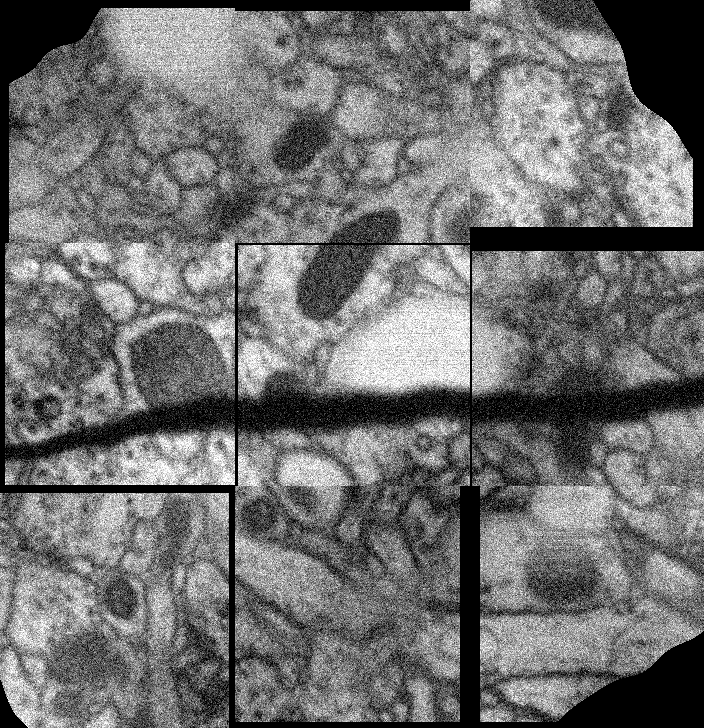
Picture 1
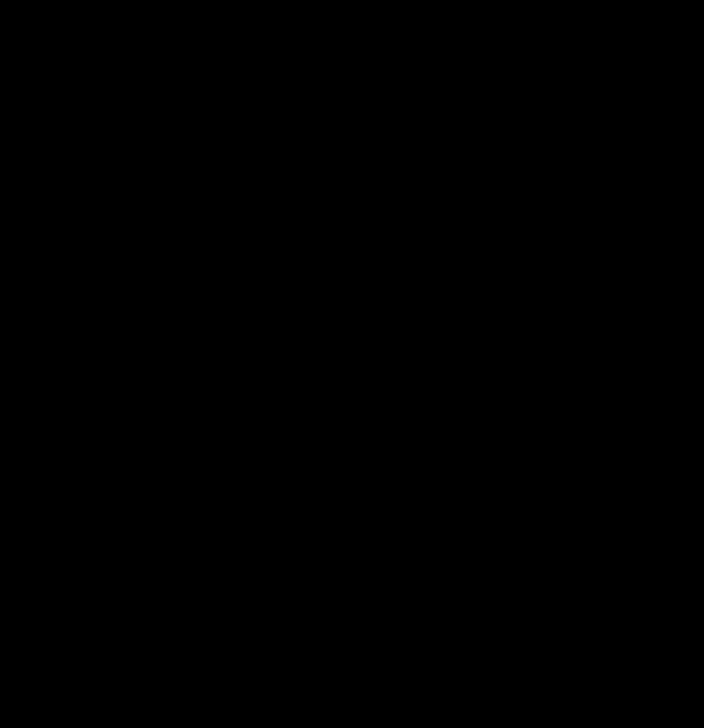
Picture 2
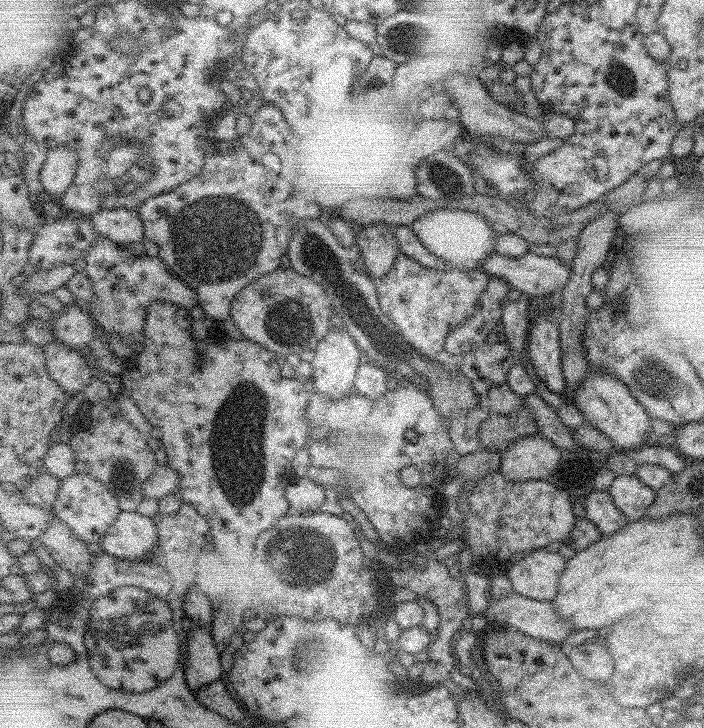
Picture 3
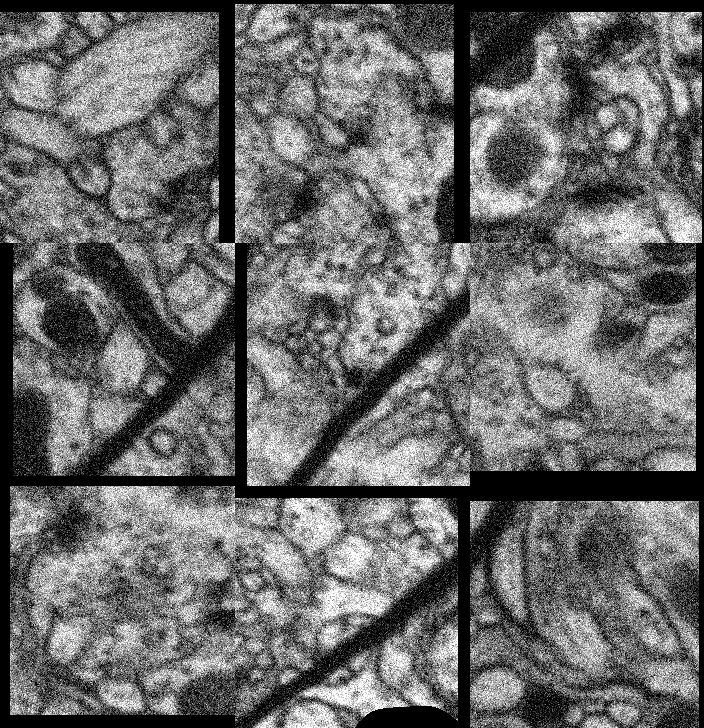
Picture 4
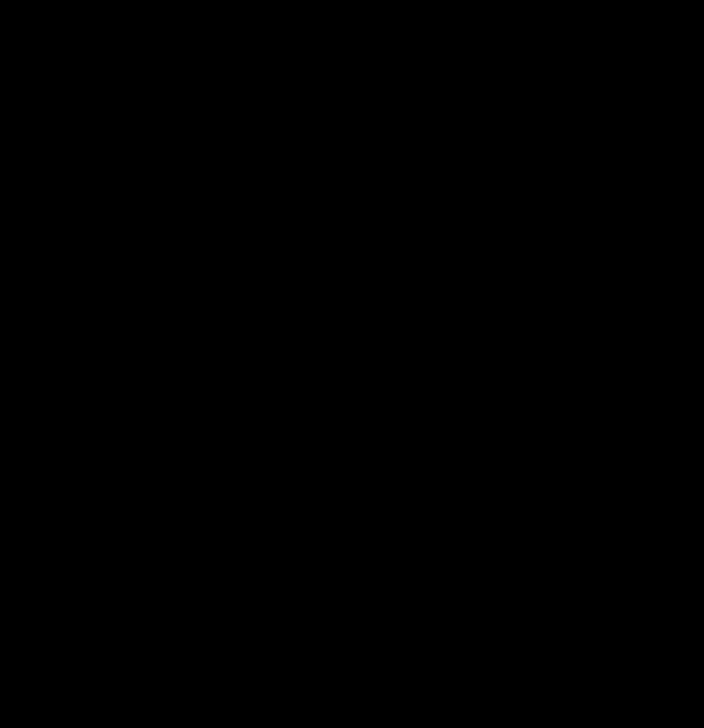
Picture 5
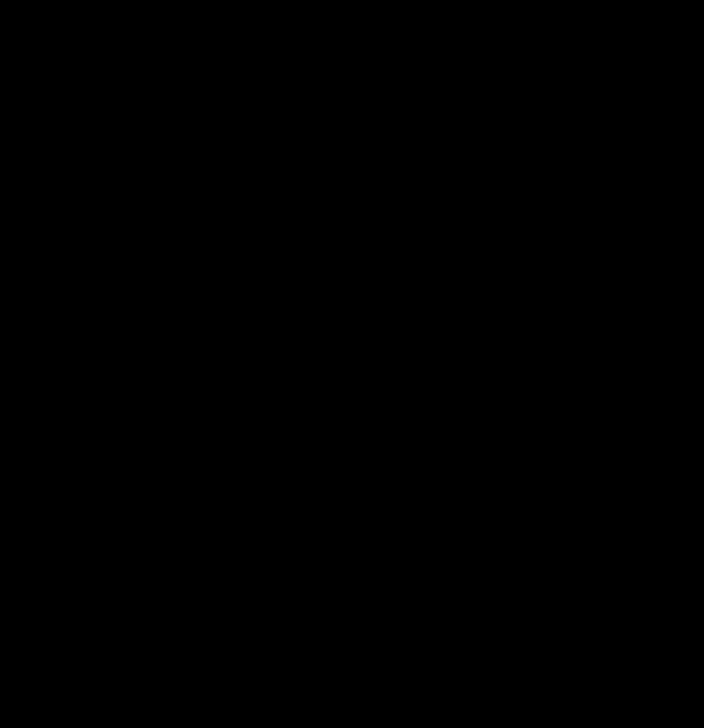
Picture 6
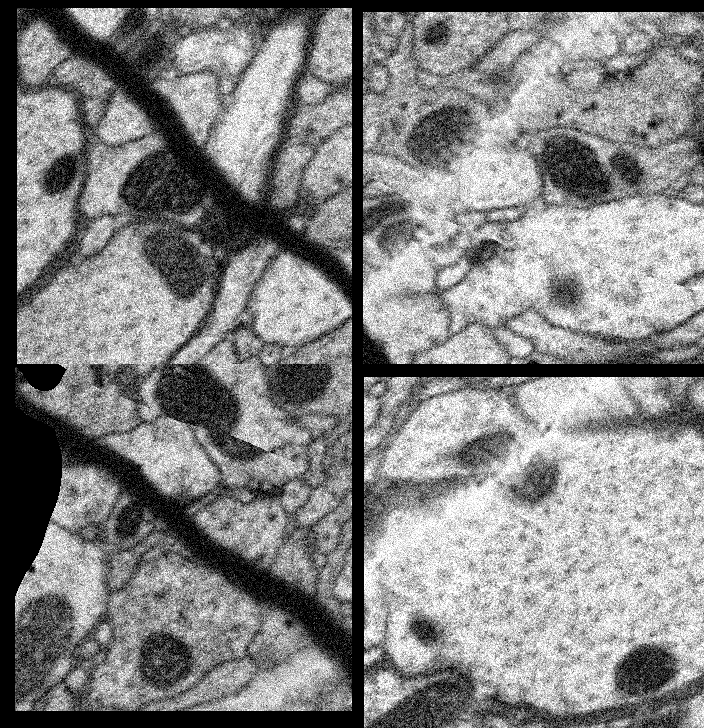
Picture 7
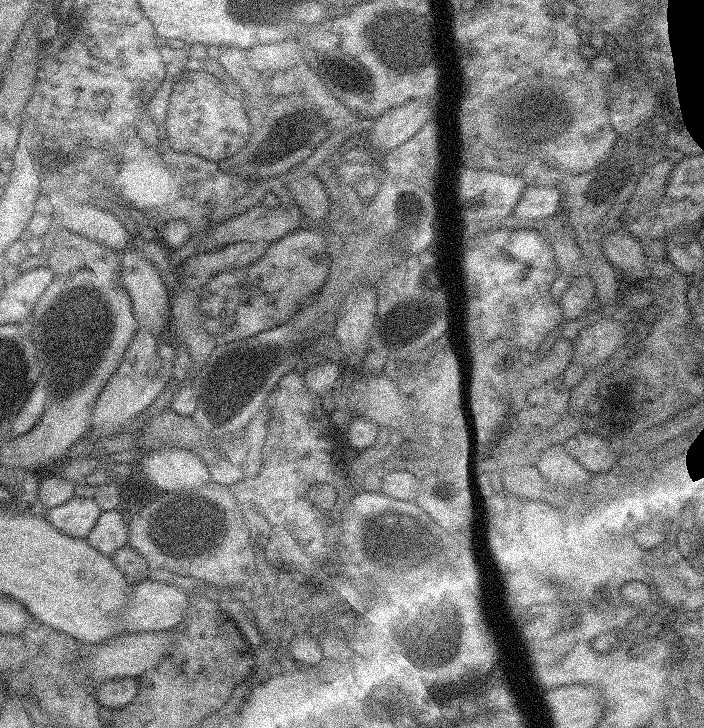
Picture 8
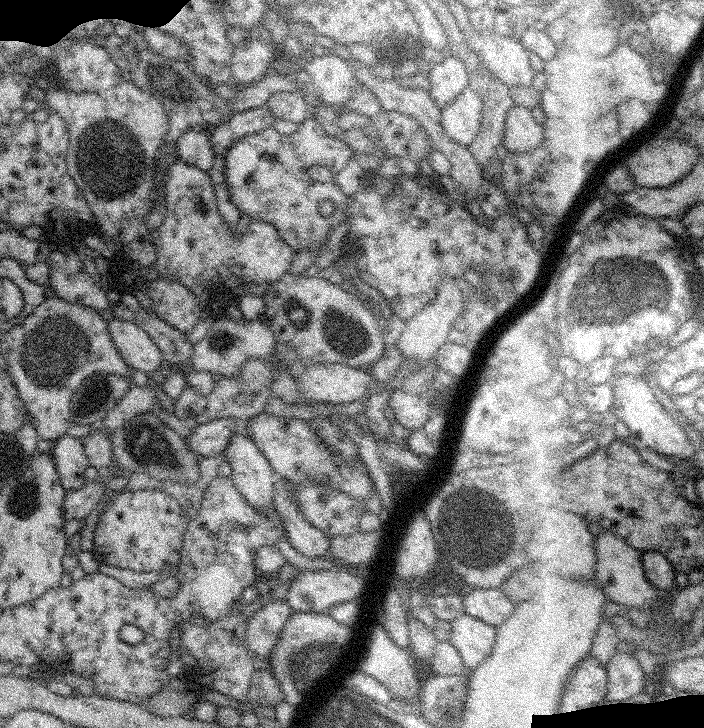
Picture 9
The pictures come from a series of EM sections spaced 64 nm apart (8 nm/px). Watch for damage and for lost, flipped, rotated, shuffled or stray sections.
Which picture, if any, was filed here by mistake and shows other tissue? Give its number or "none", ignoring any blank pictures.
7

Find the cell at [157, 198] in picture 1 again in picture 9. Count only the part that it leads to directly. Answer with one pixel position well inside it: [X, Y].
[284, 106]

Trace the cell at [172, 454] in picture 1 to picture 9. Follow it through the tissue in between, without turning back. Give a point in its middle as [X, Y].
[141, 354]

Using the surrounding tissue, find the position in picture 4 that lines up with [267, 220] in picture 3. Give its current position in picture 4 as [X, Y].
[493, 454]

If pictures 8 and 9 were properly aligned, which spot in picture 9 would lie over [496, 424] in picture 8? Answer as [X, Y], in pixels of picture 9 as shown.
[427, 191]

